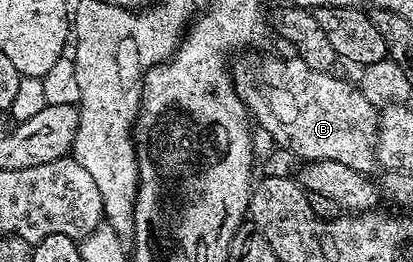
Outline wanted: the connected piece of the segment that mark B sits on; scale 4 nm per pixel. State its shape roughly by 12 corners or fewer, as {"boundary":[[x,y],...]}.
{"boundary":[[241,53],[233,87],[298,160],[378,166],[379,111],[302,59]]}

